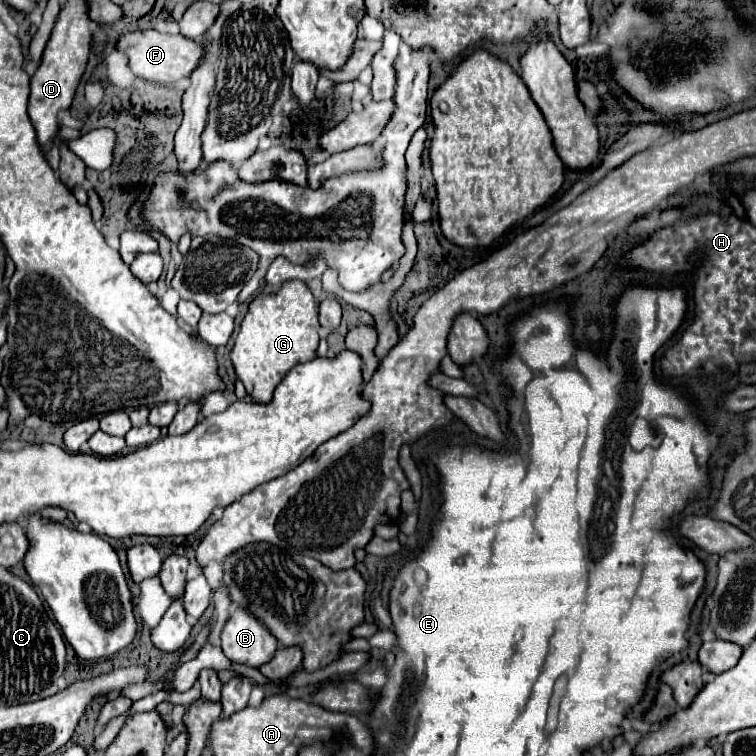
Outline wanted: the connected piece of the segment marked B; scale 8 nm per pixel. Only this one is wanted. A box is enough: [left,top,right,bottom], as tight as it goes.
[221,606,279,668]

